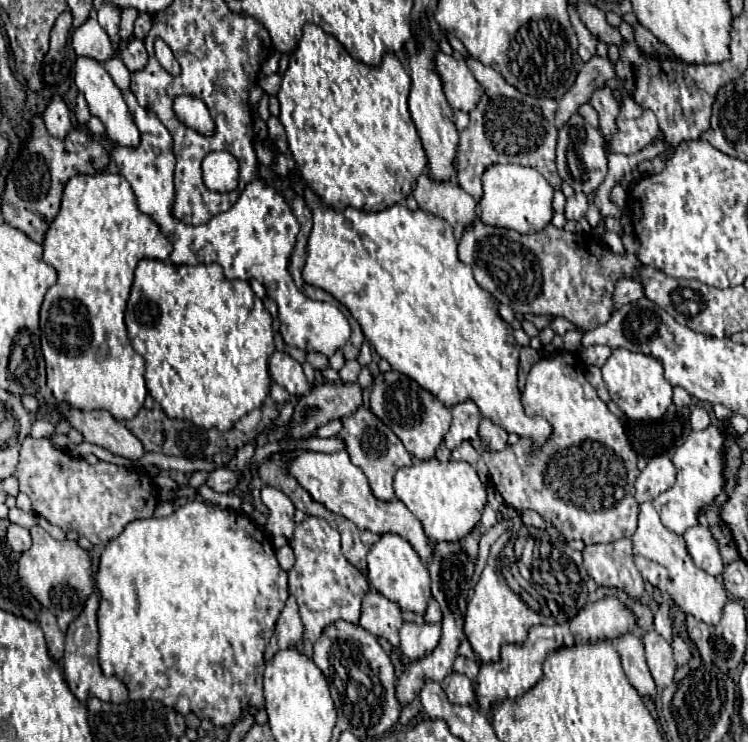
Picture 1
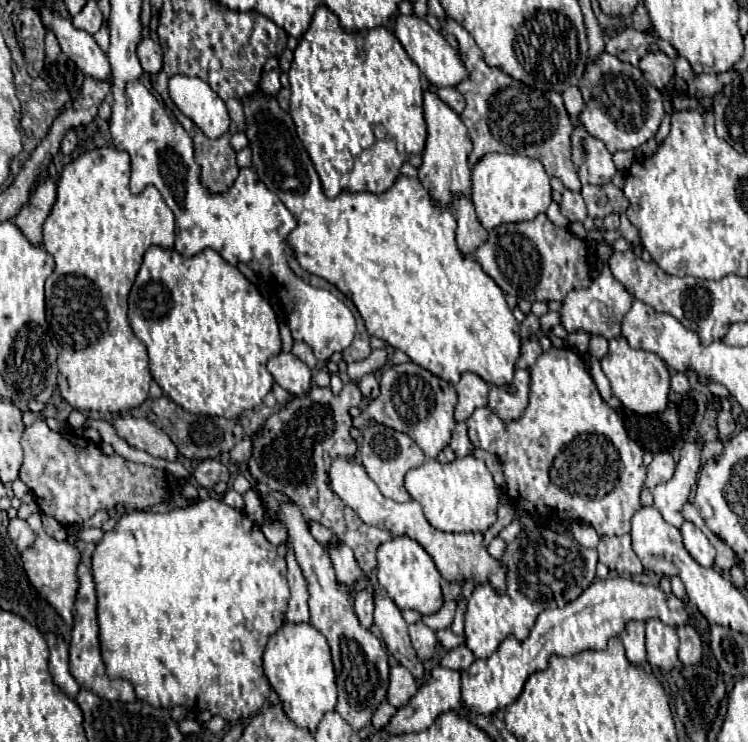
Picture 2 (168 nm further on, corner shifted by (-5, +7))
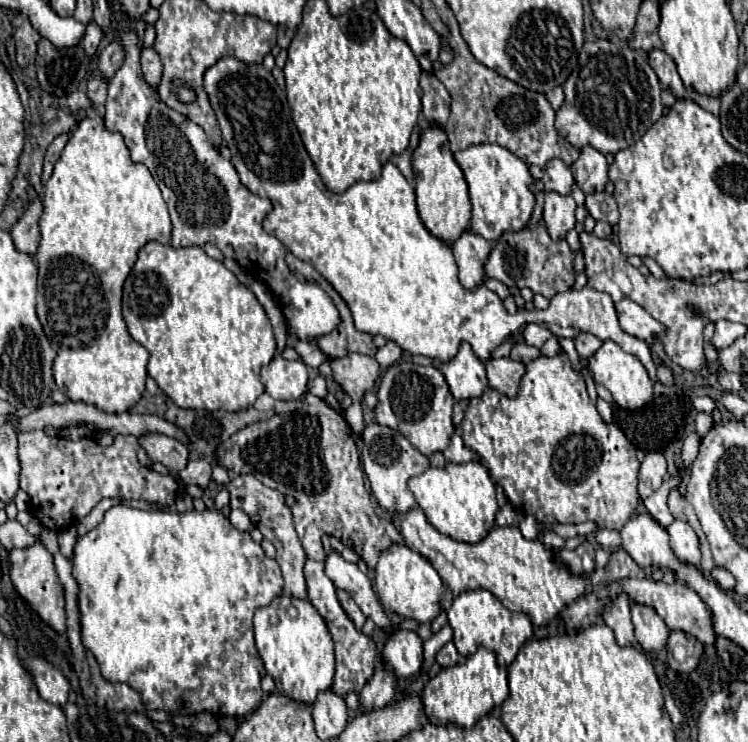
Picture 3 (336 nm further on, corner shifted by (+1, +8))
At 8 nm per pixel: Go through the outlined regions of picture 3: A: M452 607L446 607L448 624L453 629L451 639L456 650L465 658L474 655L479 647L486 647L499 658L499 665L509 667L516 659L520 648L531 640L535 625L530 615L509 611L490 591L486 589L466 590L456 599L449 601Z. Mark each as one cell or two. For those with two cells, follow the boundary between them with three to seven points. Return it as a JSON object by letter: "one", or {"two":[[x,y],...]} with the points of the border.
{"A":"one"}

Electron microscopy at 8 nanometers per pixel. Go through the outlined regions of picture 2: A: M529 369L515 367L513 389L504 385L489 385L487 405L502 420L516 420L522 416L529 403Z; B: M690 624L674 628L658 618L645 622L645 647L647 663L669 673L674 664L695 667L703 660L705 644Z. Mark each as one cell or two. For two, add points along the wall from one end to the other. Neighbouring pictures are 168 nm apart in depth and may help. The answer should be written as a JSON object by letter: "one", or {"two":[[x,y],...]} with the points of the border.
{"A":"one","B":{"two":[[677,628],[678,647],[676,654],[679,663]]}}

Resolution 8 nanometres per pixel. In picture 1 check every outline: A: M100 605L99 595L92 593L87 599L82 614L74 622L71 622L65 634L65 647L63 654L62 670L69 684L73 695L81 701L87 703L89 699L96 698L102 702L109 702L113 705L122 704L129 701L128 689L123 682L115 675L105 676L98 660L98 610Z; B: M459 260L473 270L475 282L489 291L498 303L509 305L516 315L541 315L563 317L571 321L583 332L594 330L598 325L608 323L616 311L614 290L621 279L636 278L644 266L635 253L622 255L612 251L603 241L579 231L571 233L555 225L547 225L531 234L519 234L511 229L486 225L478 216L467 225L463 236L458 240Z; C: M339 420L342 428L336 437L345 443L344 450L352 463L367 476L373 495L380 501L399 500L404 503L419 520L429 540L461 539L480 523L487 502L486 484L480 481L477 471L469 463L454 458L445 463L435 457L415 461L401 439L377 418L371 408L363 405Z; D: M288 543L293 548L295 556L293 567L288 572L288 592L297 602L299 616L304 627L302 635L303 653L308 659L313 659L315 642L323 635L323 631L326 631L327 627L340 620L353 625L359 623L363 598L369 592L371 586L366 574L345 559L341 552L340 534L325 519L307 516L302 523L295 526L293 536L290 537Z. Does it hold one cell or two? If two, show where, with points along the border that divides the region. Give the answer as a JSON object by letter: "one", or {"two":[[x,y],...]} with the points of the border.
{"A":"one","B":"one","C":{"two":[[414,461],[407,466],[402,466],[392,476],[392,486],[396,499]]},"D":"one"}

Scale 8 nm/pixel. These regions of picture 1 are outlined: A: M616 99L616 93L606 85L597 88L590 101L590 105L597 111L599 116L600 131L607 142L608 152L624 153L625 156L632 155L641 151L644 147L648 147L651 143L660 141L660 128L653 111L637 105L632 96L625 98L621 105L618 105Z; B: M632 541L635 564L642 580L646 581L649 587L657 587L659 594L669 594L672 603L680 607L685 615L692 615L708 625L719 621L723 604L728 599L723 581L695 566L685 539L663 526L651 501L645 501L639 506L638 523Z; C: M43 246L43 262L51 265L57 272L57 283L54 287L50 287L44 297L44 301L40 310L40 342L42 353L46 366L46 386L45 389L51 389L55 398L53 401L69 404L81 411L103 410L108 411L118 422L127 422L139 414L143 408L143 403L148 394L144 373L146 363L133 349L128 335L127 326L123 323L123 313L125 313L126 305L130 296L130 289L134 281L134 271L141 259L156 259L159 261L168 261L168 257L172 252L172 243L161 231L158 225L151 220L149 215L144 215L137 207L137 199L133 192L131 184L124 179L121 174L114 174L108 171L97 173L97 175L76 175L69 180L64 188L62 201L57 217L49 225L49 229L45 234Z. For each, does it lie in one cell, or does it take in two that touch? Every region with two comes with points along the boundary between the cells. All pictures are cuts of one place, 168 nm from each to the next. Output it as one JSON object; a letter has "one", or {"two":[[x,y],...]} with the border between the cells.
{"A":{"two":[[620,105],[618,108],[616,133],[612,141],[607,143]]},"B":"one","C":"one"}

